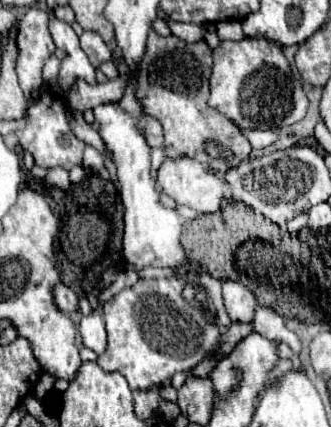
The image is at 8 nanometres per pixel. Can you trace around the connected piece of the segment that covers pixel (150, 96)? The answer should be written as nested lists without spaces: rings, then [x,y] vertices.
[[[153,31],[141,63],[137,95],[143,101],[147,115],[159,119],[163,125],[167,157],[191,157],[213,167],[223,165],[225,159],[227,167],[237,167],[241,159],[249,157],[251,143],[243,137],[233,121],[207,105],[211,67],[211,49],[205,41],[189,45],[173,35],[161,37]]]

